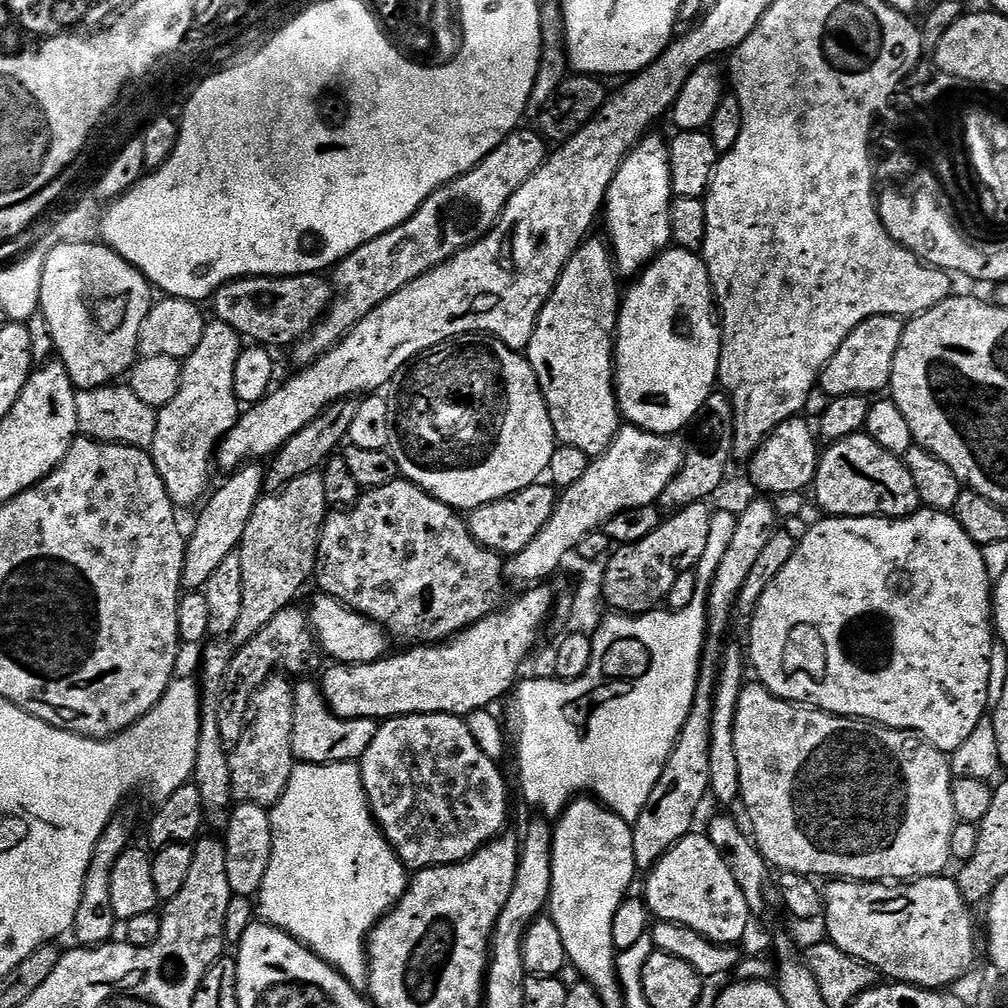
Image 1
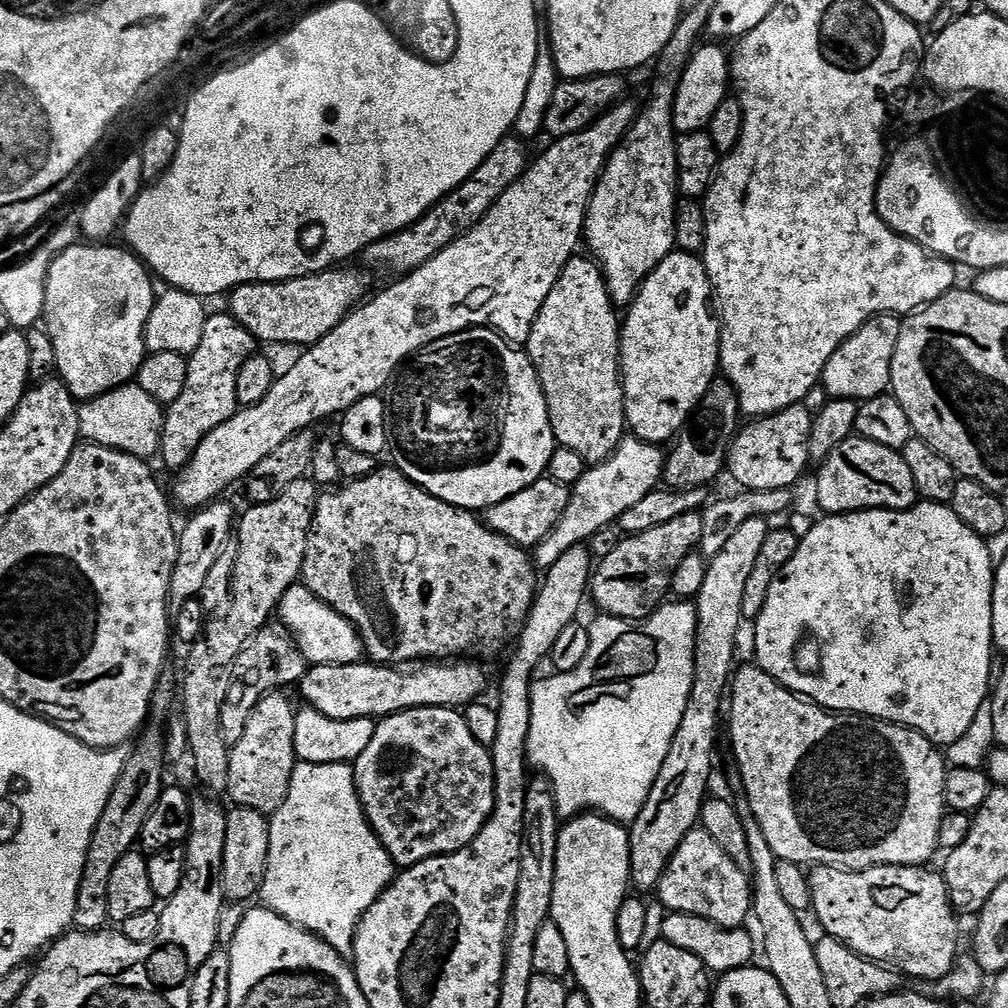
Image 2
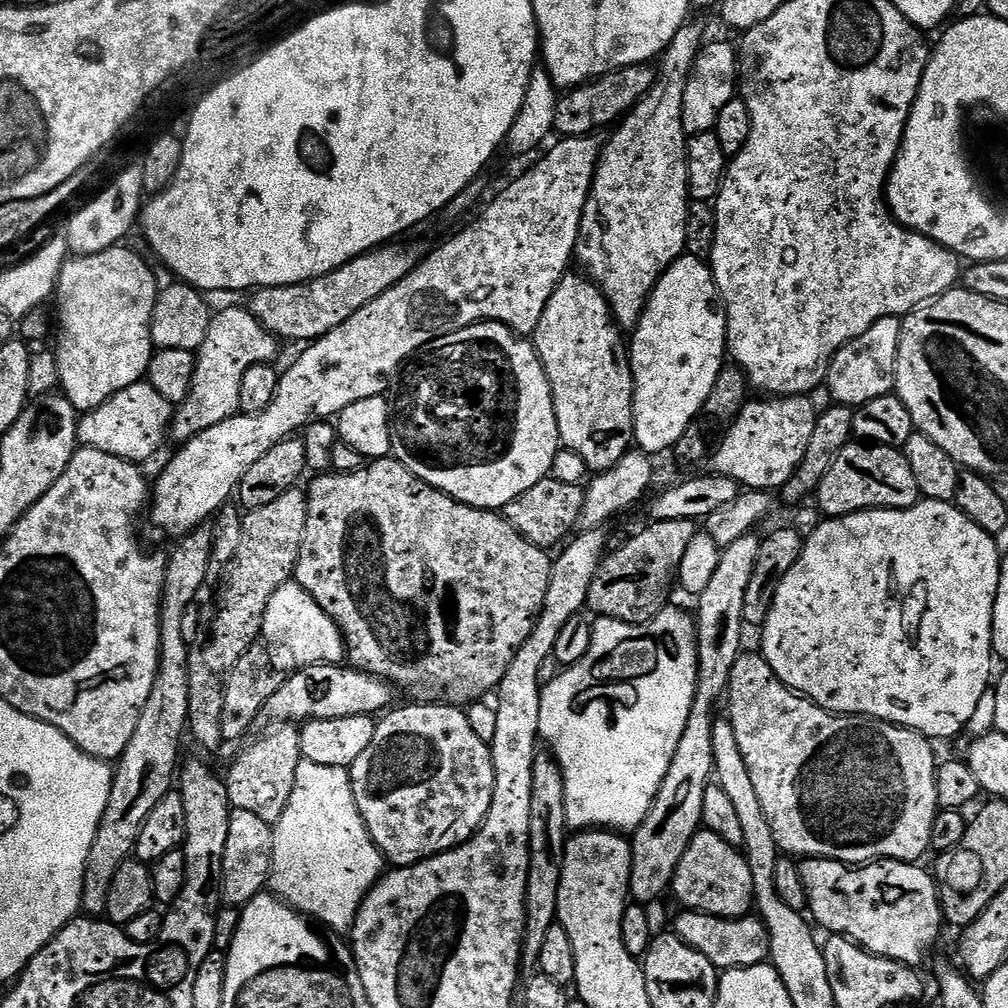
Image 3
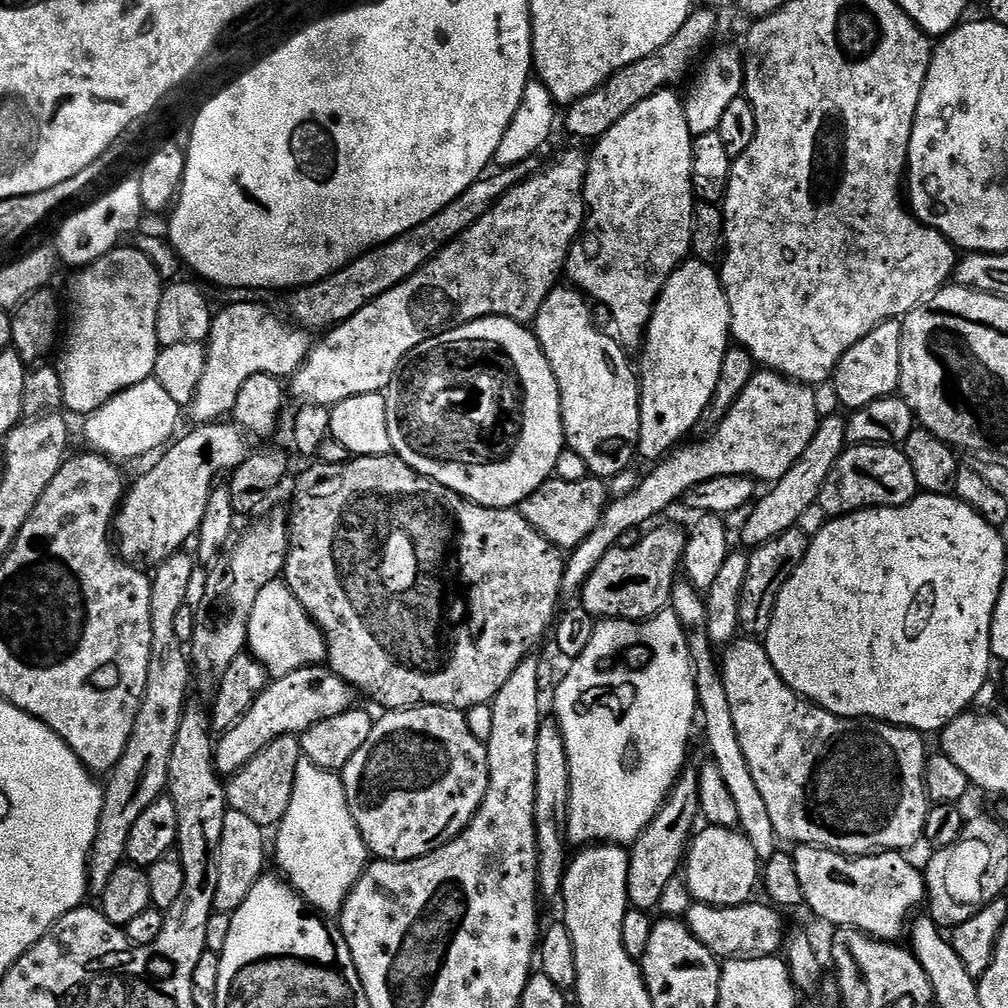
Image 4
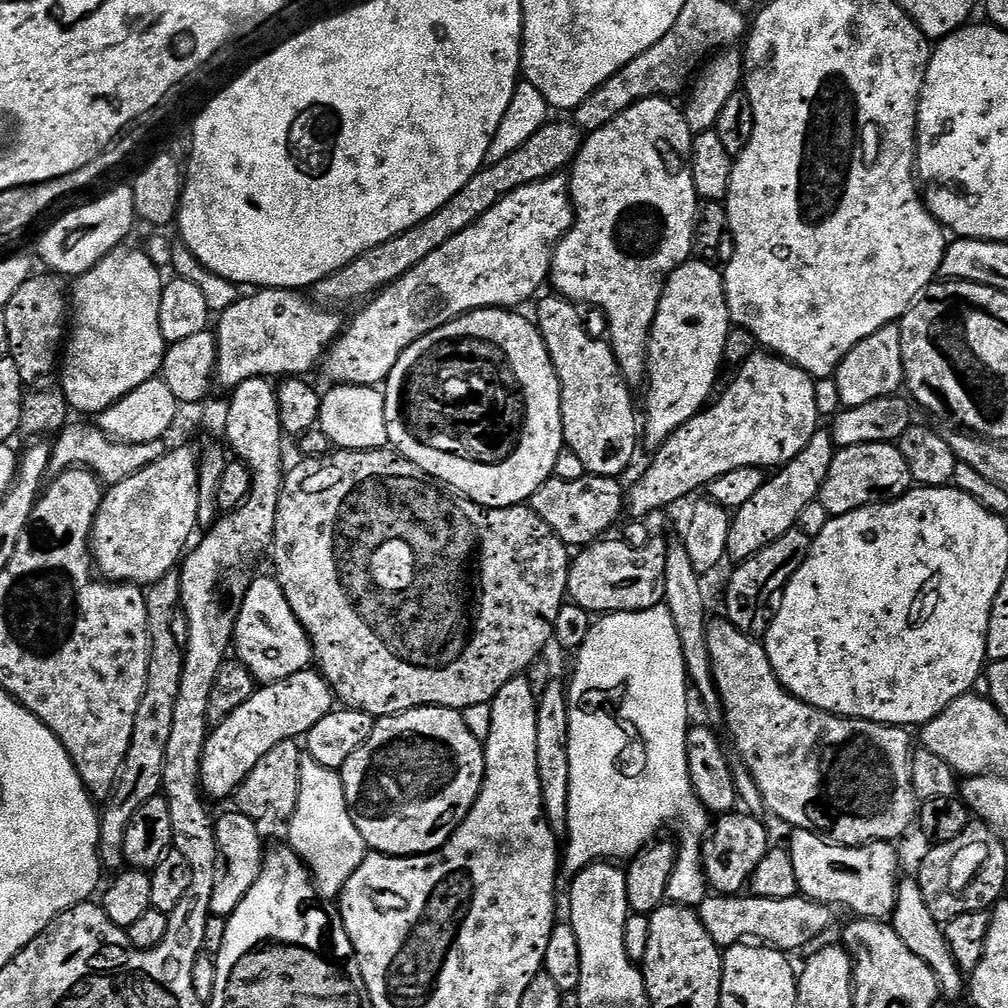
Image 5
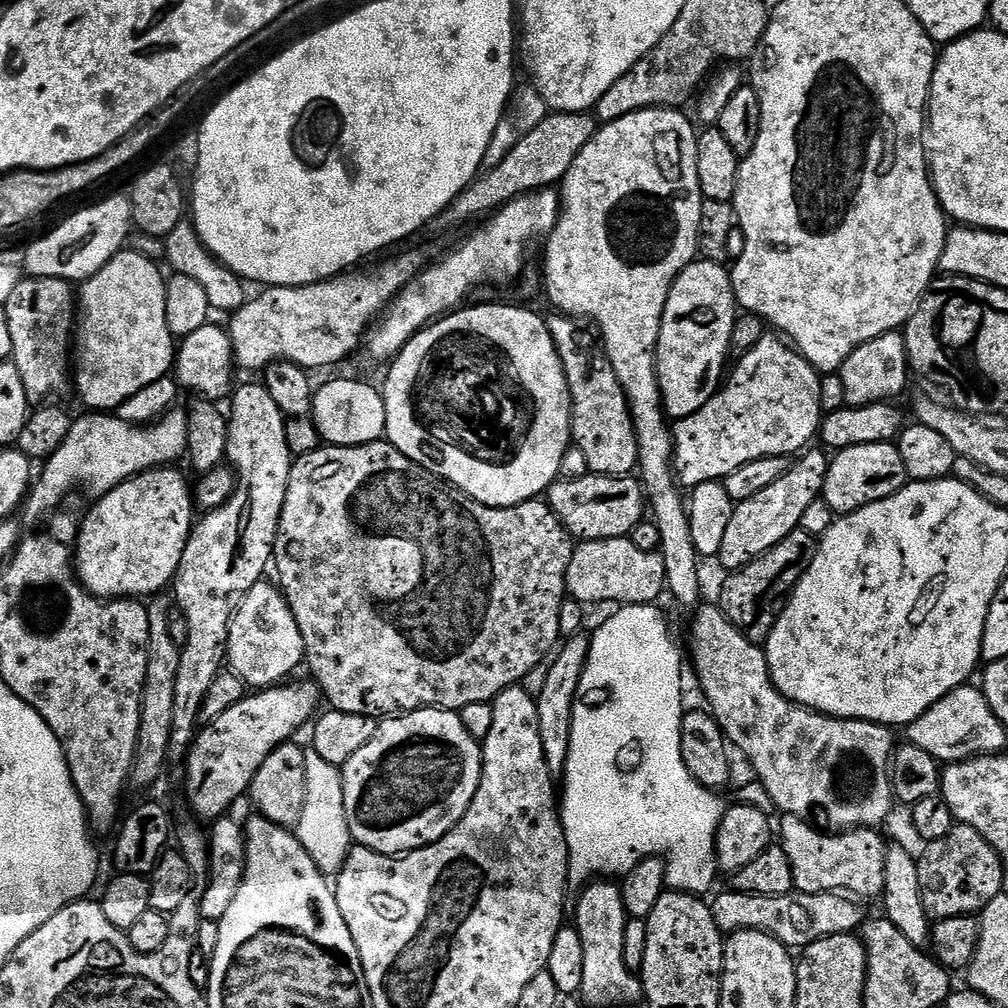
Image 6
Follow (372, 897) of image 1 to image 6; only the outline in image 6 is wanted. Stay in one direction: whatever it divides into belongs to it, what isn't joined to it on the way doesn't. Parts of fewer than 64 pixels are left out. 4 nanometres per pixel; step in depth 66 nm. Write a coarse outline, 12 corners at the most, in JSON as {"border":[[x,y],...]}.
{"border":[[311,746],[295,833],[325,877],[354,847],[344,778]]}

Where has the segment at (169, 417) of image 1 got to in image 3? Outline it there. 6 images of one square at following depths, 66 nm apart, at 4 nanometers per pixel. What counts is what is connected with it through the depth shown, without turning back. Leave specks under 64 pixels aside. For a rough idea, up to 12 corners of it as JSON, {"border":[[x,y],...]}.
{"border":[[247,307],[208,321],[192,389],[170,436],[183,442],[240,412],[246,370],[277,337]]}

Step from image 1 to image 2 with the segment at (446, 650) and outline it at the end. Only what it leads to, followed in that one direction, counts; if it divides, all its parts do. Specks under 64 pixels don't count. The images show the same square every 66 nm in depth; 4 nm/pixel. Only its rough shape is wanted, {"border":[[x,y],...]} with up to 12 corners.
{"border":[[464,658],[417,672],[375,662],[309,667],[298,691],[326,718],[383,718],[479,701]]}

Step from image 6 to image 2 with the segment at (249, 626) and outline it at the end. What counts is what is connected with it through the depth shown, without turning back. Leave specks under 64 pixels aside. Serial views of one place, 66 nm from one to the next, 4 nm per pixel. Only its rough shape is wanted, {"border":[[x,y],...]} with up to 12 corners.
{"border":[[298,582],[278,620],[309,665],[359,664],[354,625]]}

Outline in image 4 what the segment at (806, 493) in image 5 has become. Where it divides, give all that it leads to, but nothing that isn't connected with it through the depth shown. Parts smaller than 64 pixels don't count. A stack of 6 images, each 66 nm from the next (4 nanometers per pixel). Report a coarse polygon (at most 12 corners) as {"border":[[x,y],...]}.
{"border":[[843,415],[826,416],[802,458],[751,505],[738,532],[760,548],[819,501],[848,443]]}

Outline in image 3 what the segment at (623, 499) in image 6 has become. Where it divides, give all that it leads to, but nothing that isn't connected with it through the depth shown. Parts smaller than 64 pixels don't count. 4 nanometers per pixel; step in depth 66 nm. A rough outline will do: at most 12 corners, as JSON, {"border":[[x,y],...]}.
{"border":[[545,478],[502,515],[534,546],[563,545],[585,489]]}

